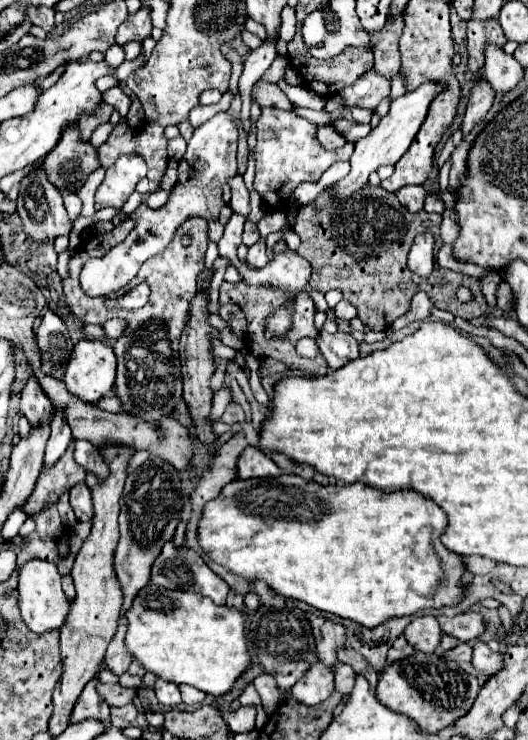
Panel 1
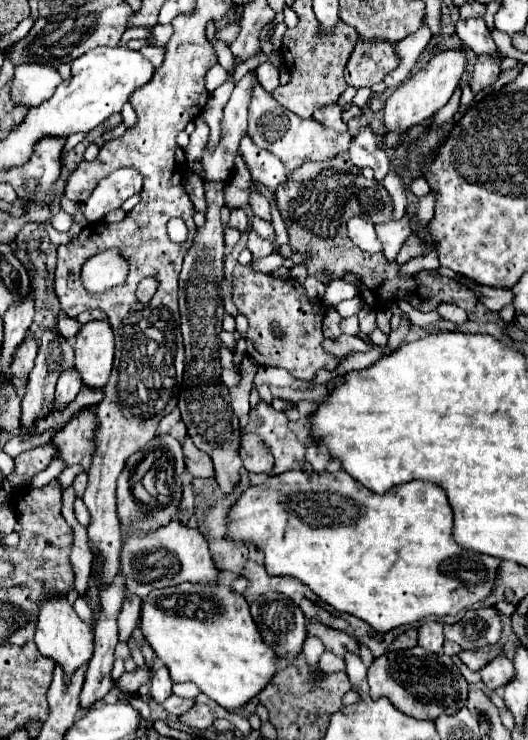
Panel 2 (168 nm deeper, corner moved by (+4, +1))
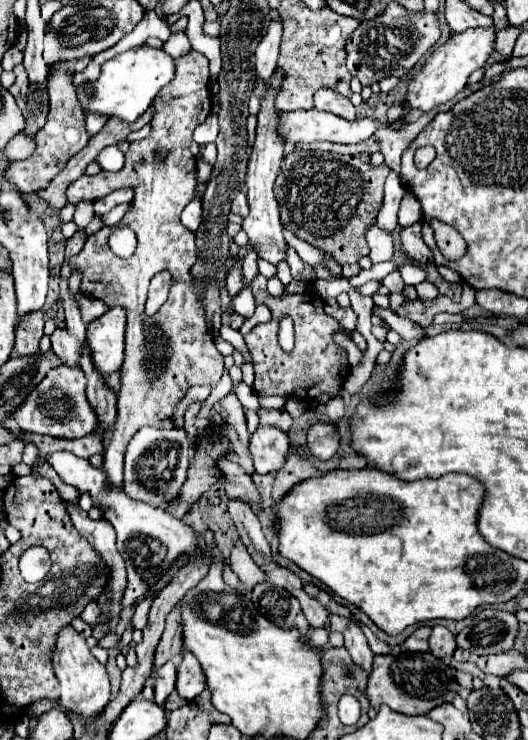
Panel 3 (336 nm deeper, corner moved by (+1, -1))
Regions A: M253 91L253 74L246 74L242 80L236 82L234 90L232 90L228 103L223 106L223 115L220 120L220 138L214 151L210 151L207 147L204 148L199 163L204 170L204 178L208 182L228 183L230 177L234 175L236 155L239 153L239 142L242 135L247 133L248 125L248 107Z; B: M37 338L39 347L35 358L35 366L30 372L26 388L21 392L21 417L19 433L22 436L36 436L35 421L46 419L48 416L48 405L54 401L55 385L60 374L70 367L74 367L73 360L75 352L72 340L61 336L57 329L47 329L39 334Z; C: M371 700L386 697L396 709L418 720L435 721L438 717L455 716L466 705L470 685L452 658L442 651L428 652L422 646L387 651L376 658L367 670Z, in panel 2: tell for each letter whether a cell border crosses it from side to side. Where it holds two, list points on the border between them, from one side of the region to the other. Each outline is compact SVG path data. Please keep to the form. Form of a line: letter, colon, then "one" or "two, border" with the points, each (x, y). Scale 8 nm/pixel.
A: one
B: one
C: one

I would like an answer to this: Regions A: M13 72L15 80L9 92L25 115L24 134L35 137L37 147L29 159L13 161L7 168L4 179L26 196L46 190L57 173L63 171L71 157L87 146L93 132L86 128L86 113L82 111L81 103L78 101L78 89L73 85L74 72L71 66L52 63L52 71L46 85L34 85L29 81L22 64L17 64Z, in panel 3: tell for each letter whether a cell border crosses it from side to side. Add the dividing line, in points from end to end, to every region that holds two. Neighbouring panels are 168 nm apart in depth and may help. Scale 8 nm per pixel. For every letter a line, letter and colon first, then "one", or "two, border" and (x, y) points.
A: two, border (46, 85), (49, 111), (42, 128), (34, 136)

